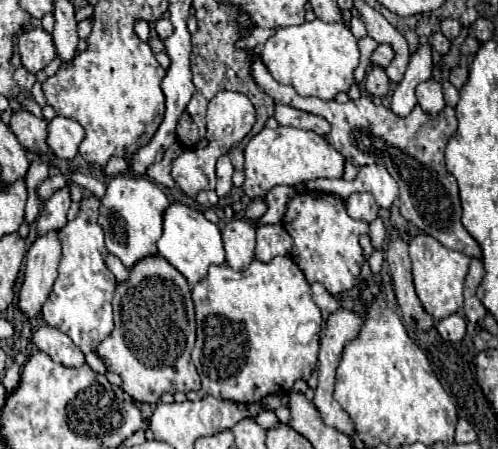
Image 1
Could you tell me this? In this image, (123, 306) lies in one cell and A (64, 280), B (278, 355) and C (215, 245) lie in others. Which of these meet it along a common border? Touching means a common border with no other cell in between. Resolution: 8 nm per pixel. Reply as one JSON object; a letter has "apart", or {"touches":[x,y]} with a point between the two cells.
{"A":{"touches":[112,317]},"B":{"touches":[194,318]},"C":{"touches":[175,268]}}

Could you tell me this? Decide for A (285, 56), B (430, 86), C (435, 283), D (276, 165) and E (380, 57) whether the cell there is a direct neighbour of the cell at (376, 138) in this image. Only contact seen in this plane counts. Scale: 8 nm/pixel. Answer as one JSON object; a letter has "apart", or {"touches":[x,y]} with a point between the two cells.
{"A":{"touches":[288,84]},"B":{"touches":[430,114]},"C":{"touches":[445,246]},"D":{"touches":[335,149]},"E":"apart"}

